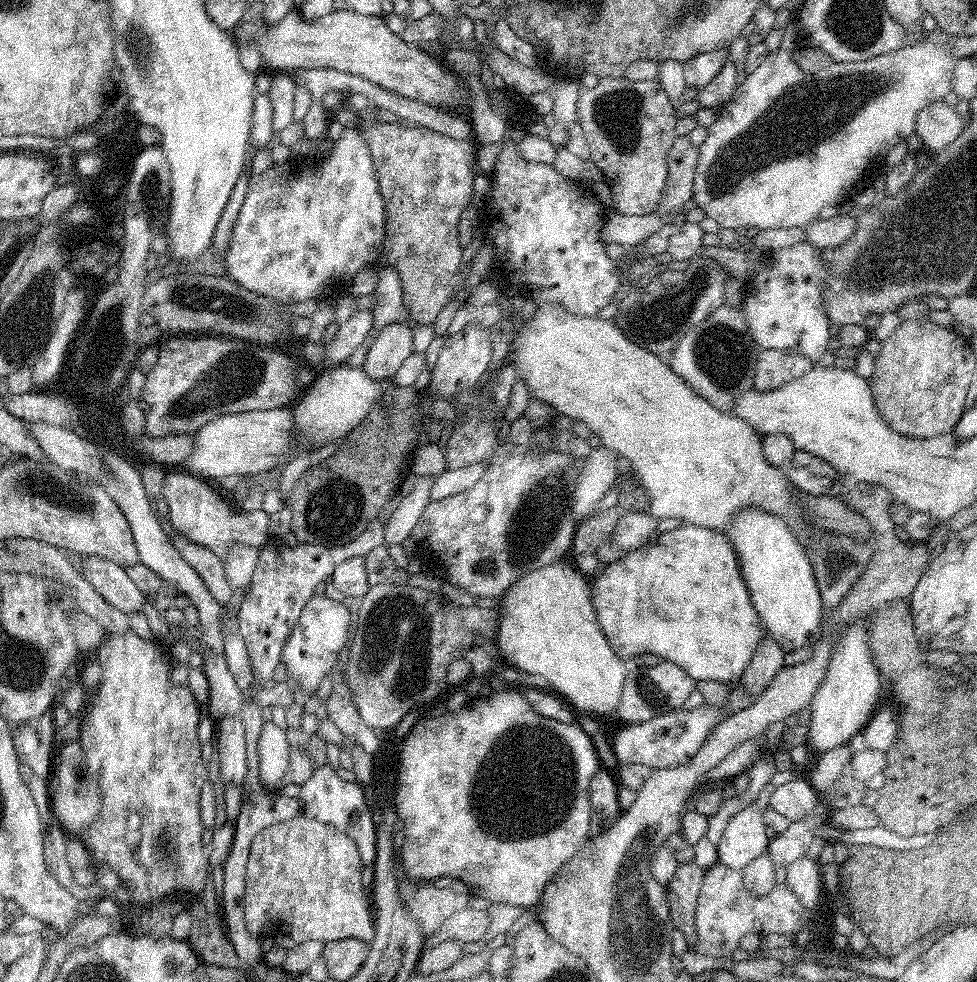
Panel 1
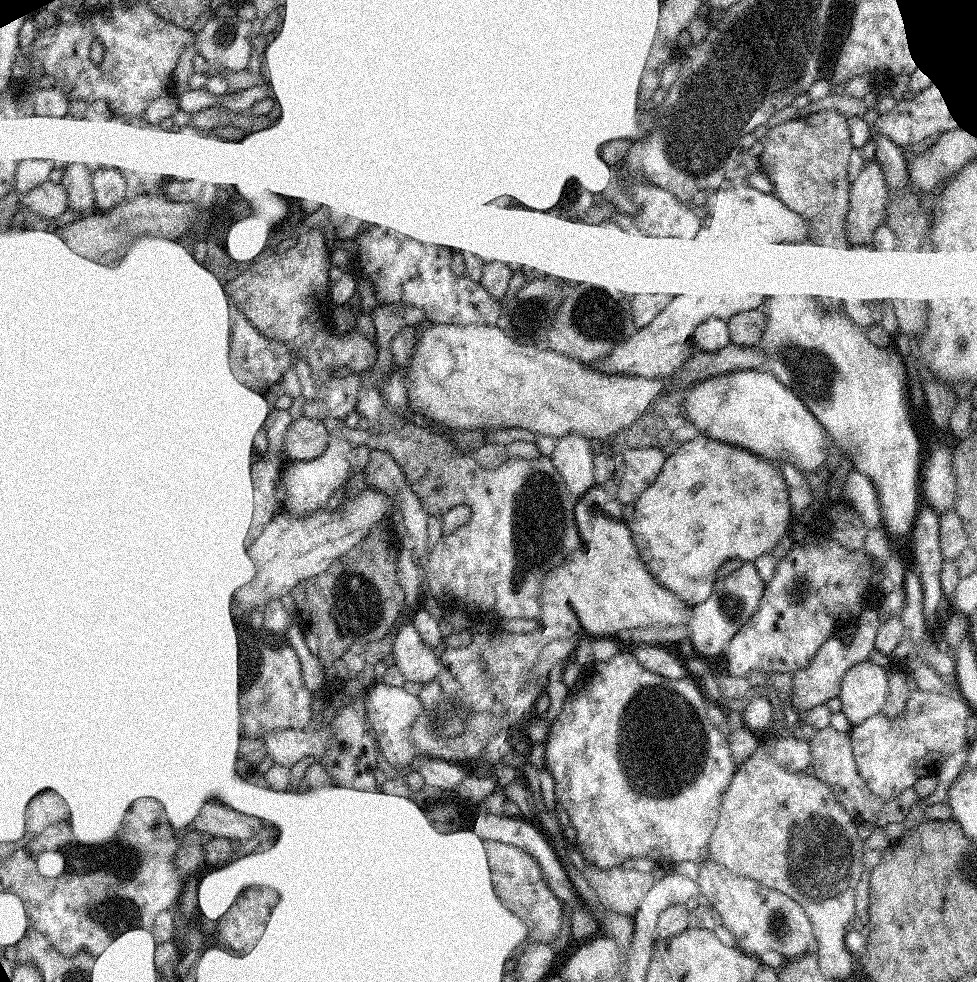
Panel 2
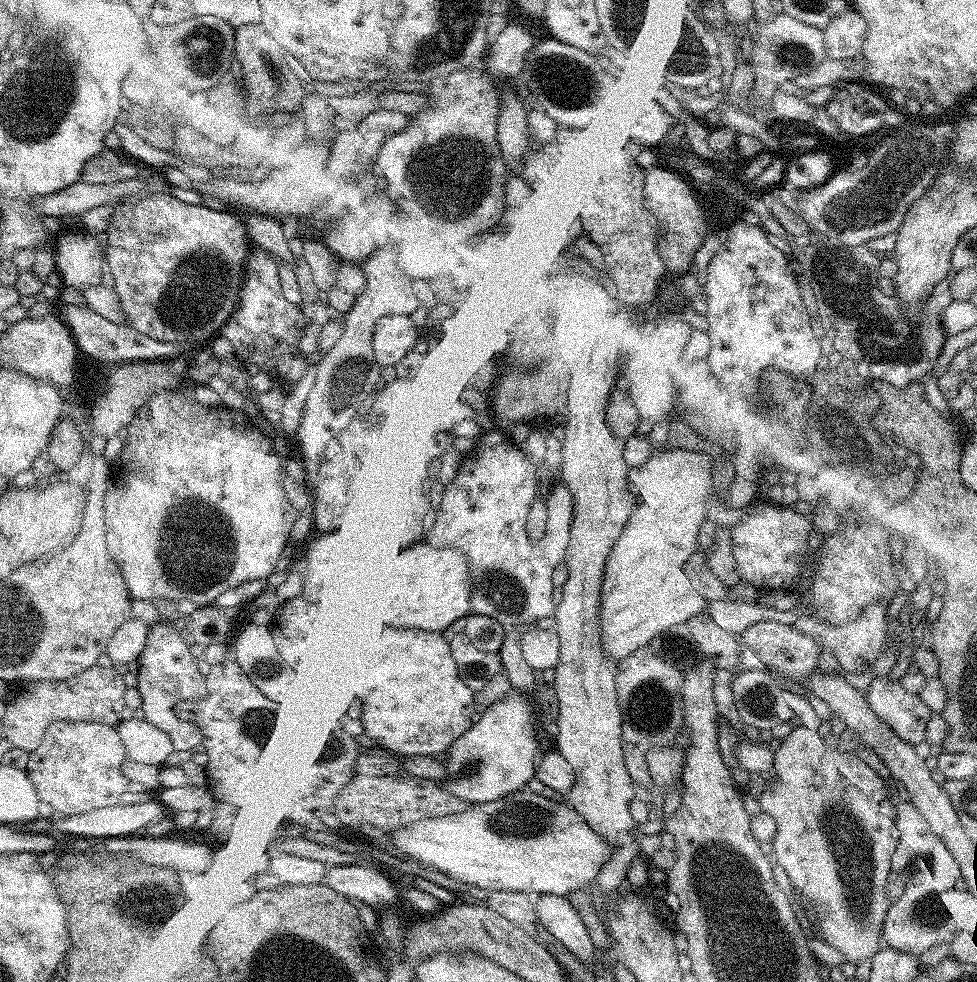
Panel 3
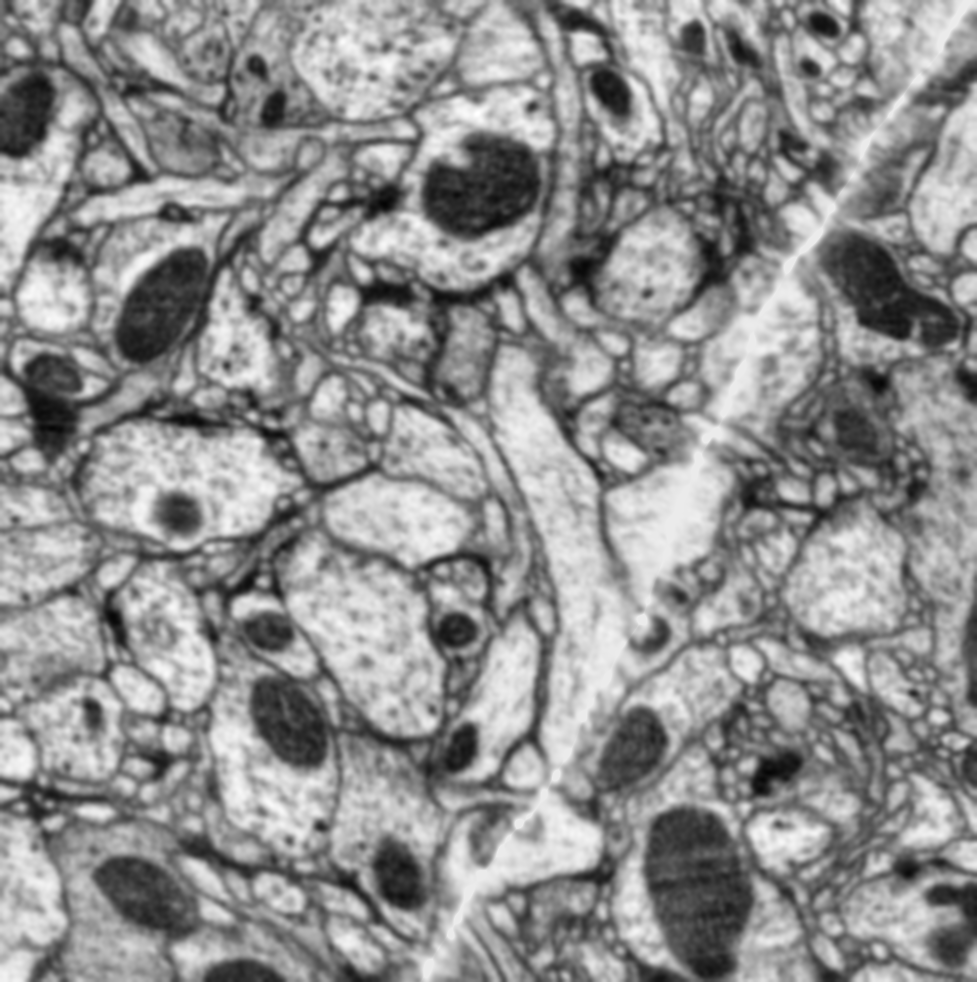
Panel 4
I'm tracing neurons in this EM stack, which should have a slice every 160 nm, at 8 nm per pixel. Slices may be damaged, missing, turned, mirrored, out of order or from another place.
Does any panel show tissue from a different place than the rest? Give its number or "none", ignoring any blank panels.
none

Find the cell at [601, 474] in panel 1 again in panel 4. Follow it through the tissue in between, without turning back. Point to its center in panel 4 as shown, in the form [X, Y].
[541, 611]

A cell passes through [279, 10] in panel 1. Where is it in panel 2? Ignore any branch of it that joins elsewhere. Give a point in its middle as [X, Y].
[77, 179]

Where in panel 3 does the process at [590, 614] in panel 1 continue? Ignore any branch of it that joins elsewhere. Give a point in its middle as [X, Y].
[429, 590]

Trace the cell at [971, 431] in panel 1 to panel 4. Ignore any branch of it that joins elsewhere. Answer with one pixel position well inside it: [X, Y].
[499, 914]

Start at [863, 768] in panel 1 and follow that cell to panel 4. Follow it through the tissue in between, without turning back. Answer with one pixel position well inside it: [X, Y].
[281, 892]

